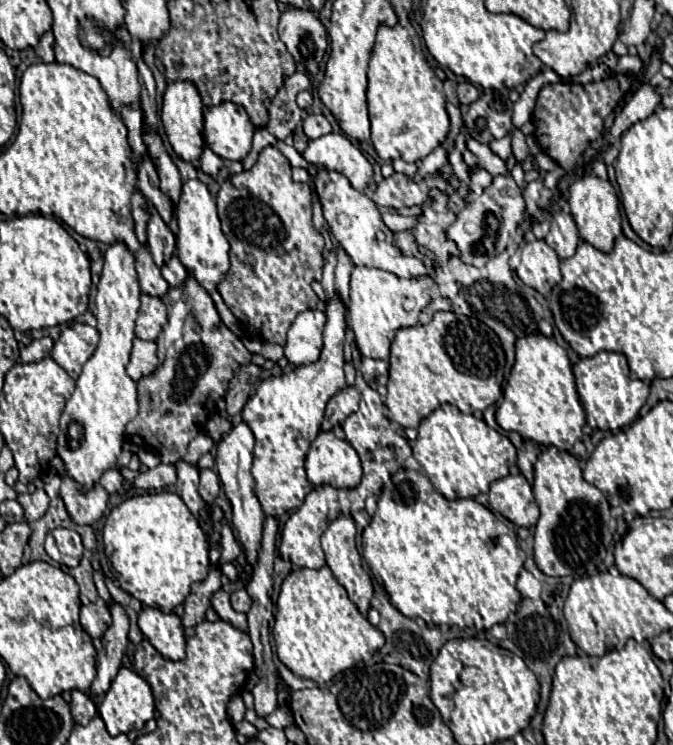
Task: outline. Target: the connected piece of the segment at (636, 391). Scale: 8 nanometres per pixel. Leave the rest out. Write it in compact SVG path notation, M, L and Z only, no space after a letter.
M600 351L594 357L580 359L574 365L574 377L580 403L588 417L588 425L600 431L618 433L620 429L630 425L638 417L638 411L646 403L650 391L648 385L644 385L640 379L630 377L630 367L626 363L626 357L614 351Z

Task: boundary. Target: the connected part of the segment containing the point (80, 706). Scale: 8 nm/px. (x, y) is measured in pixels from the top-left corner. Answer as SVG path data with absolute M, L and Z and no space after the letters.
M72 691L70 709L72 709L72 717L78 725L88 725L88 721L92 717L96 717L96 713L98 713L98 707L92 701L92 697L82 691Z

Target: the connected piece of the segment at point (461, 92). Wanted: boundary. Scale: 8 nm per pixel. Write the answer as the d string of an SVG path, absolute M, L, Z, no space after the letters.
M462 81L456 91L458 91L458 99L462 105L472 105L472 101L478 101L478 97L480 97L480 91L468 81Z

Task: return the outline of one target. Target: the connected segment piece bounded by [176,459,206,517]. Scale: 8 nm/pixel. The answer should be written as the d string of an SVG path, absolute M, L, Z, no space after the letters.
M180 459L178 463L176 463L176 471L178 471L178 489L180 489L180 497L182 497L182 501L186 503L186 507L194 513L194 515L204 515L204 509L206 509L206 505L204 505L204 501L202 501L202 497L198 495L198 483L200 483L200 479L198 479L198 469L194 467L194 465L190 465L190 463L186 463L184 459Z

